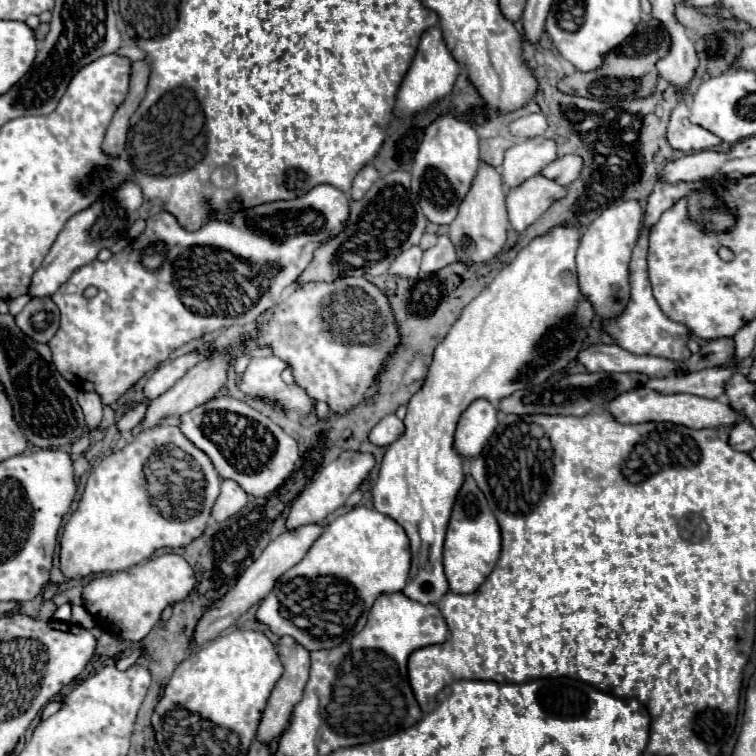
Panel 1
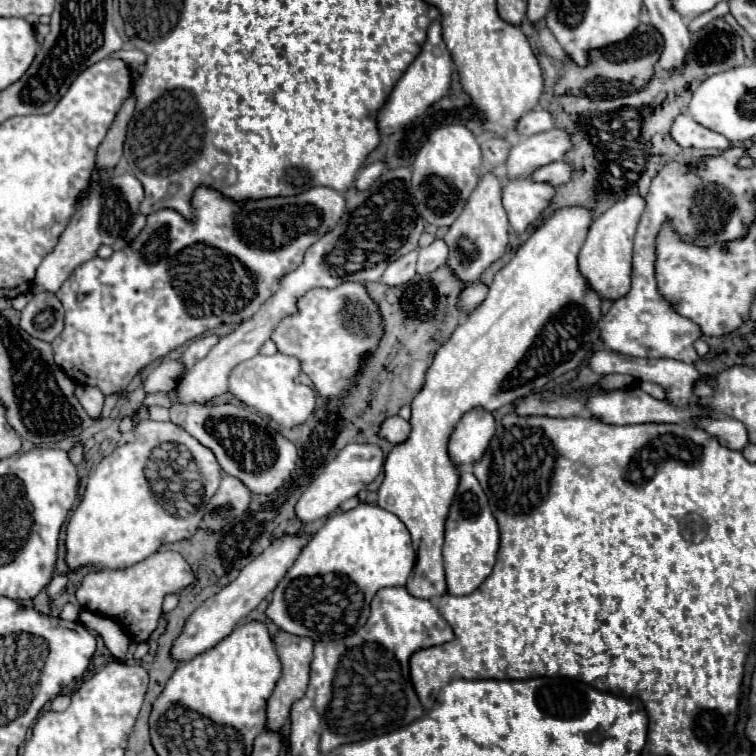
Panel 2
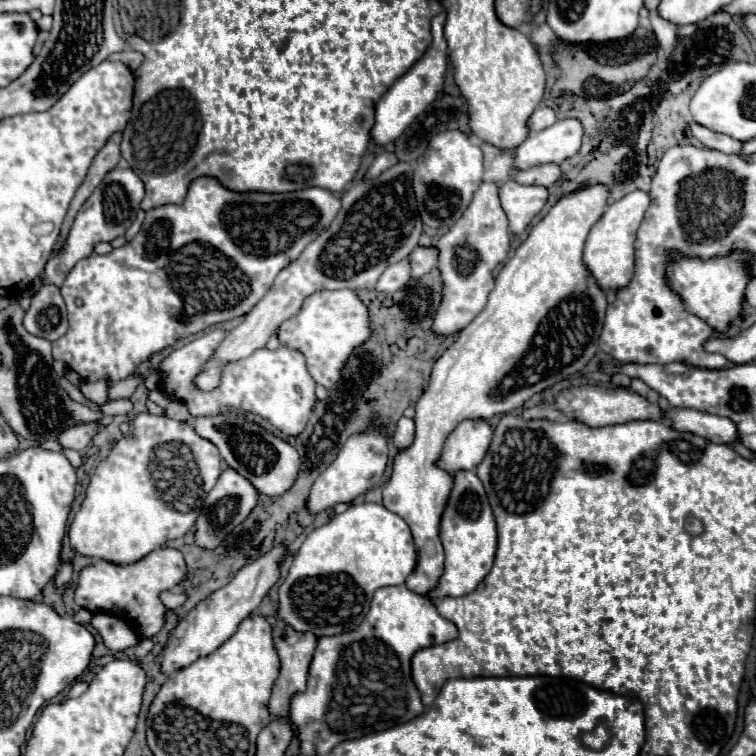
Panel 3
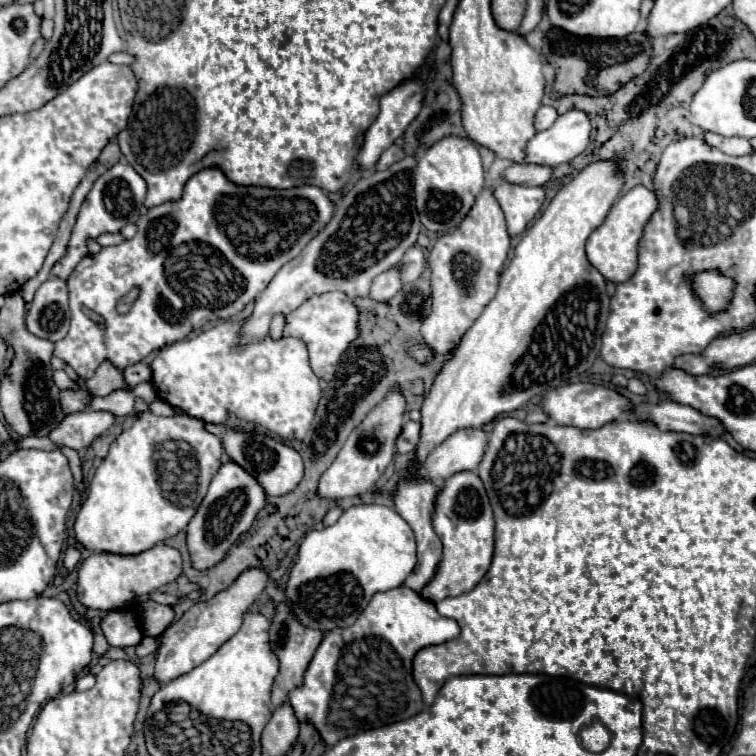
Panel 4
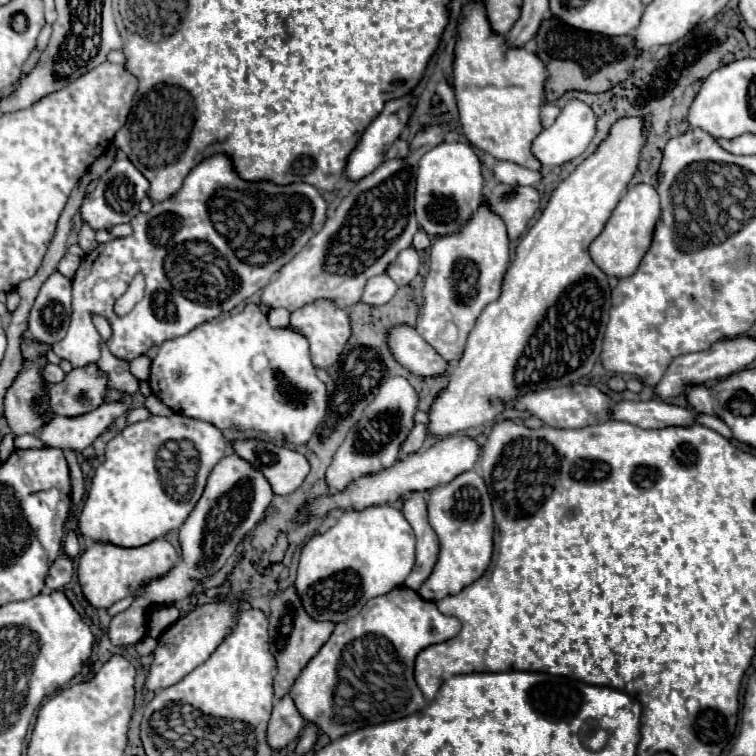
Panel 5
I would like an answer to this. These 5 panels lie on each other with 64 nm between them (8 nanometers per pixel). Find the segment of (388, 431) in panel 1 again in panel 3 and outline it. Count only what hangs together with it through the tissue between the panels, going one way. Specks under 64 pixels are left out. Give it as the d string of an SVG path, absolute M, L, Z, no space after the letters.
M400 418L392 436L392 442L398 450L406 450L414 442L414 420L410 418Z

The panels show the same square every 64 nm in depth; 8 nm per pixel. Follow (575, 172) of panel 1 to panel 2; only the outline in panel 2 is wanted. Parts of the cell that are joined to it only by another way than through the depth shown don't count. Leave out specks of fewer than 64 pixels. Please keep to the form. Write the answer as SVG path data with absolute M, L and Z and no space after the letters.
M558 160L558 162L546 164L542 168L536 168L528 178L534 182L548 182L552 186L558 186L558 184L564 184L570 180L570 172L572 172L570 164L564 160Z

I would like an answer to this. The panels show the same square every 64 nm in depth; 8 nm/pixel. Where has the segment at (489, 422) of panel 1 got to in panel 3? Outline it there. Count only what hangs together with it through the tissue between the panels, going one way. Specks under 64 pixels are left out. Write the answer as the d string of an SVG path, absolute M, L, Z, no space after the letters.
M464 420L446 438L436 466L454 474L458 470L476 470L492 440L492 428L484 420Z

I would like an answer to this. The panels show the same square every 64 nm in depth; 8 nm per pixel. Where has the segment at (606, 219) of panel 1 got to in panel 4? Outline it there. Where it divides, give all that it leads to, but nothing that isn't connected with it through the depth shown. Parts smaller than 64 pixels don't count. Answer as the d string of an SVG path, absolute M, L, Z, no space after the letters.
M636 186L628 190L622 198L618 198L608 212L604 224L588 238L586 242L586 256L590 264L606 278L616 284L628 280L632 272L636 272L638 266L638 244L644 234L644 226L652 218L652 214L658 208L656 194L644 186Z

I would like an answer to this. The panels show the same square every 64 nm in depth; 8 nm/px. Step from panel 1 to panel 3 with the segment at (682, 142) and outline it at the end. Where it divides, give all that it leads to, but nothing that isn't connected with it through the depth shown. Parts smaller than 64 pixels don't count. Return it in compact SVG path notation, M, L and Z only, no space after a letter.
M690 124L688 130L686 130L688 136L694 136L702 146L706 148L714 148L714 150L720 150L724 154L740 154L744 142L740 140L734 140L730 136L724 136L724 134L718 134L718 132L712 132L700 124Z

